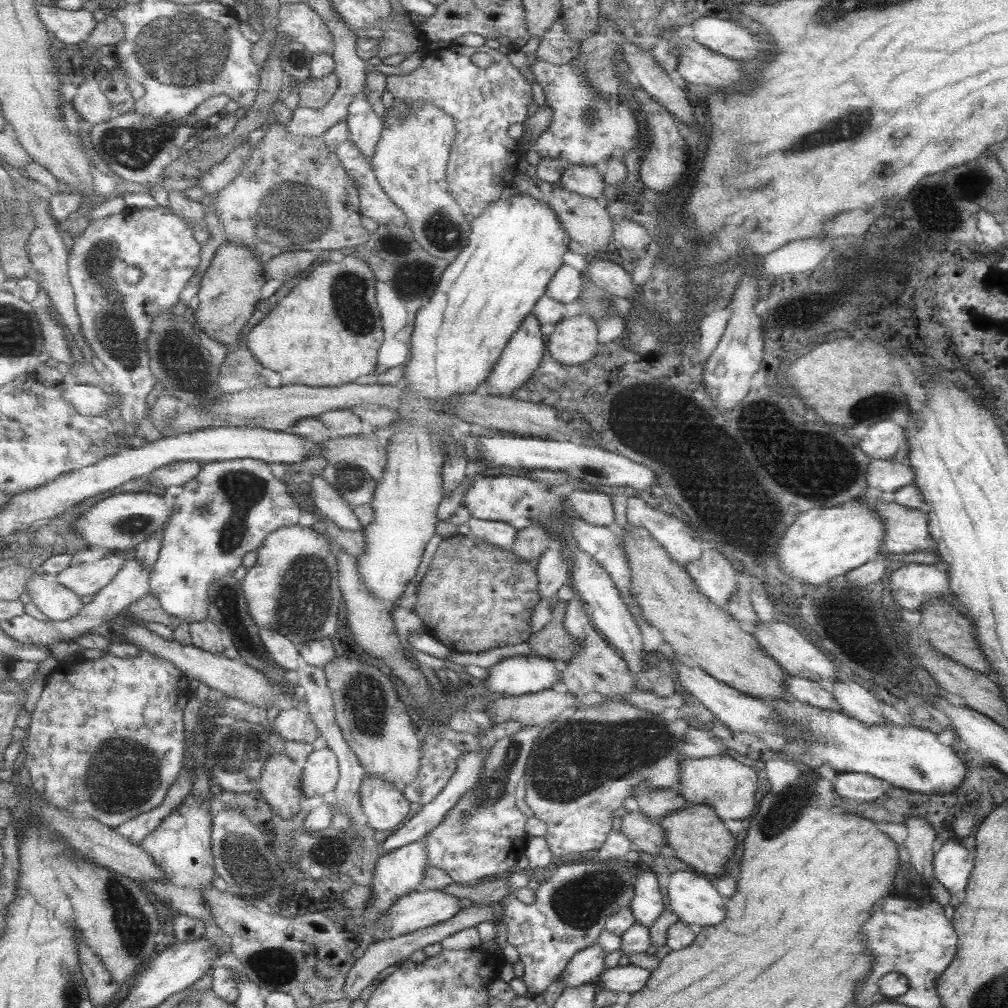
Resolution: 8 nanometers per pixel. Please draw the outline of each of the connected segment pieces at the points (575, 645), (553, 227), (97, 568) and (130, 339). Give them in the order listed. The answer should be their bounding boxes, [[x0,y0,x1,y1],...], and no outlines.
[[529,600,581,672],[359,194,569,610],[59,556,127,596],[69,208,201,426]]

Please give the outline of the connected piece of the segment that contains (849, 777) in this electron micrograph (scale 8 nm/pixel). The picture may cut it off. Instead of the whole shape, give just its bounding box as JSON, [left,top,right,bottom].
[833,774,883,802]

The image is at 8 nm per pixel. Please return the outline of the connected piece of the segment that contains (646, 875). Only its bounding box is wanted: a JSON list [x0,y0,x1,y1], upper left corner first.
[631,868,665,926]

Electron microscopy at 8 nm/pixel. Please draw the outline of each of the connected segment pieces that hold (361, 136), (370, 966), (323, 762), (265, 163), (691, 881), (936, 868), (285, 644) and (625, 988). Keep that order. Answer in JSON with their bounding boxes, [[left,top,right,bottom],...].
[[347,92,385,162],[347,904,503,1000],[303,746,341,798],[213,122,371,264],[669,872,727,928],[933,840,975,898],[261,628,301,672],[597,964,653,994]]

